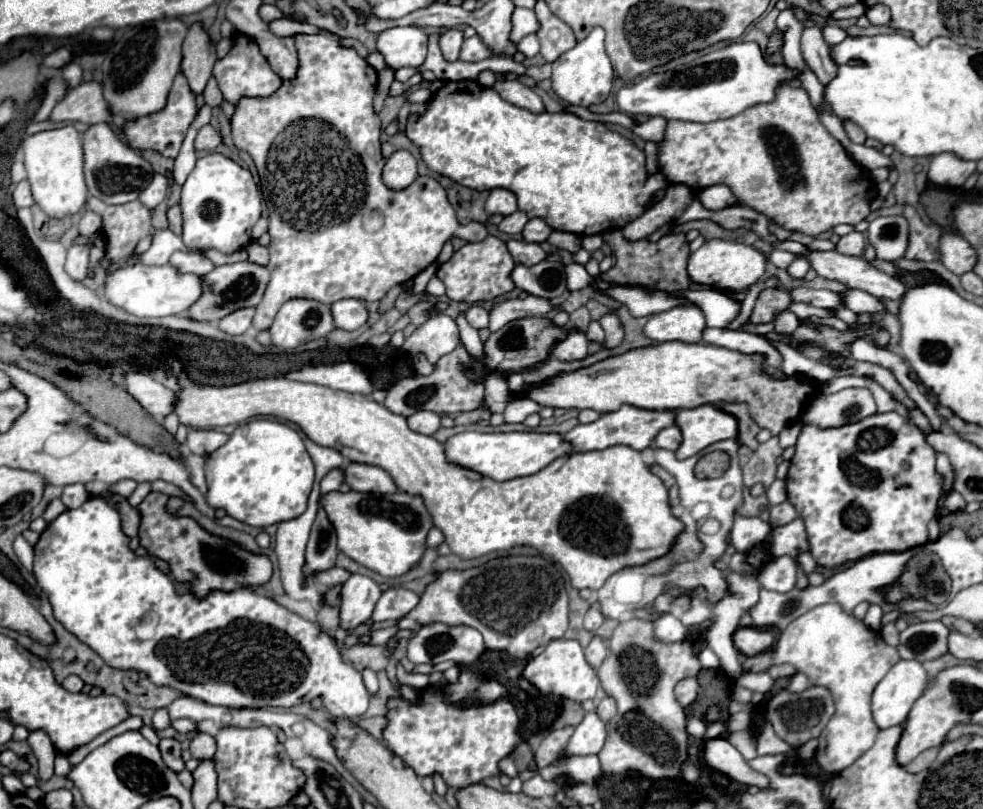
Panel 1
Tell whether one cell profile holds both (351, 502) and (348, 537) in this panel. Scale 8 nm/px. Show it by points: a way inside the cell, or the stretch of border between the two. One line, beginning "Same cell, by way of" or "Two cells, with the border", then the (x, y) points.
Same cell, by way of (341, 506), (343, 532)

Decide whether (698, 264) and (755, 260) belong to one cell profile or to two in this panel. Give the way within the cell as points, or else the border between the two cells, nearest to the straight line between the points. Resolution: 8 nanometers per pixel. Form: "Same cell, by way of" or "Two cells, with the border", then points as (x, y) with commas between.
Same cell, by way of (727, 263)

